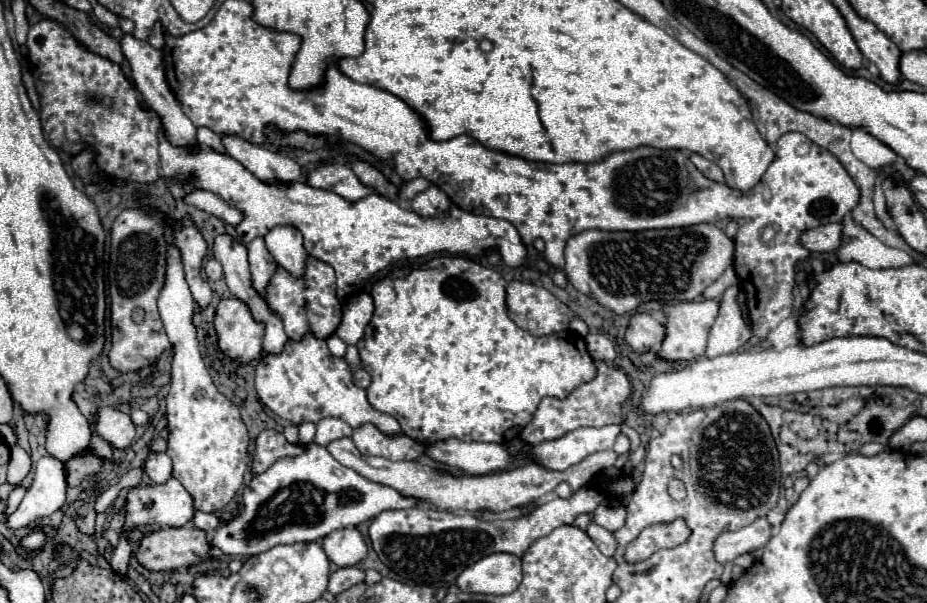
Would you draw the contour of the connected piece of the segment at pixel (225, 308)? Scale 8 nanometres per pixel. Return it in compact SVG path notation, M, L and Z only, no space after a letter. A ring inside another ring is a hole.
M225 298L215 308L215 332L219 350L235 364L245 366L263 356L261 338L265 326L253 322L249 308L241 300Z

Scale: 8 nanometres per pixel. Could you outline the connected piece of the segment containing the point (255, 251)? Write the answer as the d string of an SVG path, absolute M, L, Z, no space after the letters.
M263 236L255 238L253 242L247 244L247 252L249 252L249 266L251 266L251 276L253 276L253 288L265 296L265 286L269 282L269 278L273 276L273 270L277 268L273 256L269 254L269 250L265 248L265 240Z

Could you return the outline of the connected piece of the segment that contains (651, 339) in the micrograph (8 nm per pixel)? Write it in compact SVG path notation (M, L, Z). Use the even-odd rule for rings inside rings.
M641 312L631 316L629 328L625 332L625 340L635 352L649 352L659 348L663 338L665 338L665 324Z

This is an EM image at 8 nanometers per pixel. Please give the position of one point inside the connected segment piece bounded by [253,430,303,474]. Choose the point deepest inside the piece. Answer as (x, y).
(271, 445)

